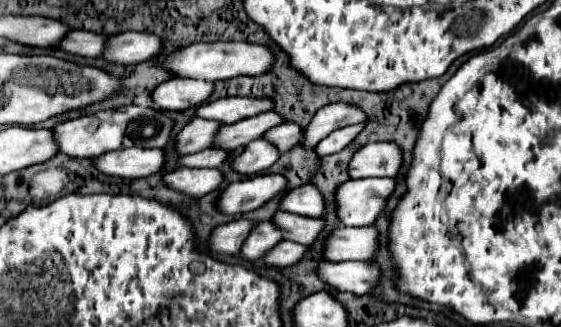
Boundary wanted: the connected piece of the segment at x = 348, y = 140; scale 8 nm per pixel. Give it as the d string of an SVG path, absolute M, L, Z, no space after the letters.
M357 123L357 125L349 125L349 127L343 127L343 129L337 129L337 131L333 131L331 135L327 135L327 137L315 147L315 151L319 151L321 157L339 153L339 151L343 151L347 145L351 145L363 129L365 129L365 123Z

